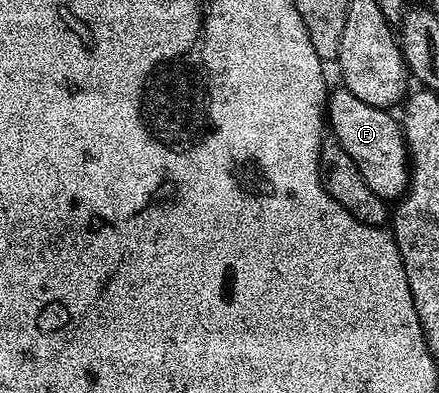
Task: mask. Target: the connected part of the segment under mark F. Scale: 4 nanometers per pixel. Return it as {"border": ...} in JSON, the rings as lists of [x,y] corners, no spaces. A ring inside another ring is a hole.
{"border":[[[340,85],[336,91],[333,90],[326,100],[326,123],[334,134],[335,142],[340,144],[342,149],[346,149],[346,153],[354,161],[354,165],[358,165],[358,169],[362,173],[362,177],[366,181],[366,185],[370,185],[370,189],[374,189],[374,193],[378,193],[378,197],[382,197],[385,201],[399,200],[400,196],[408,190],[408,180],[410,178],[410,160],[408,157],[408,149],[404,141],[404,132],[401,124],[382,107],[371,107],[362,101],[358,101],[358,97],[354,97],[354,93],[350,93],[348,88]]]}

